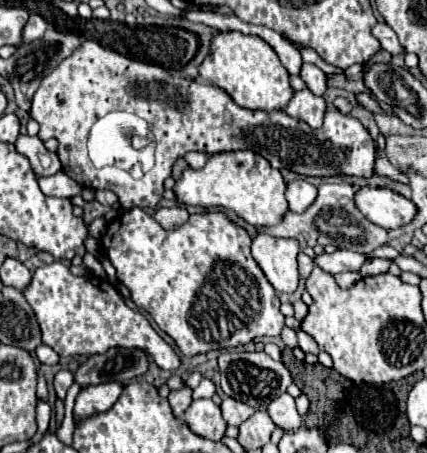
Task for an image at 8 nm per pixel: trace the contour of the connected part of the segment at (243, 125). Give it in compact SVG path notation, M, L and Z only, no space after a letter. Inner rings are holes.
M84 39L78 49L72 51L70 57L66 57L50 75L42 79L40 89L36 91L32 99L32 109L30 117L40 125L38 137L42 141L56 137L58 139L58 157L62 163L62 169L68 177L72 177L76 183L88 189L110 189L118 195L120 207L124 211L140 207L156 207L158 201L162 199L164 193L164 181L172 173L172 165L178 157L184 157L188 151L202 151L208 155L216 153L226 153L226 151L238 151L238 149L250 149L254 153L260 153L270 161L272 167L276 169L292 169L300 175L356 175L356 177L370 177L374 173L374 141L368 135L368 131L360 125L358 119L350 115L342 115L338 109L330 107L324 117L324 125L320 129L310 129L306 123L290 117L284 111L250 111L240 105L236 105L226 91L222 91L216 85L210 83L200 83L190 77L182 75L172 75L168 69L160 65L150 65L142 63L136 59L128 59L112 49L104 49L100 43L92 39ZM110 111L128 111L136 113L154 131L156 137L156 165L142 177L142 179L132 179L128 171L122 169L112 169L112 167L102 167L96 169L92 161L88 159L86 151L86 139L90 133L90 127L104 117Z

